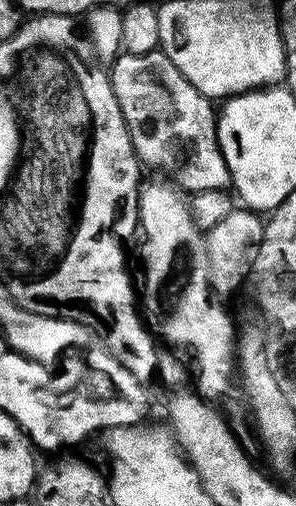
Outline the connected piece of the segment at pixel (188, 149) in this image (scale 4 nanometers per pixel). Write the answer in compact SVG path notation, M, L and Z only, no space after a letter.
M154 50L147 54L125 52L119 55L111 65L111 79L119 110L133 143L133 151L146 169L154 168L155 171L162 172L166 177L161 176L170 185L176 186L185 194L219 191L230 187L229 167L221 153L221 143L217 141L217 116L215 108L209 105L212 104L210 97L195 90L195 86L183 78L175 62L171 62L164 51Z

